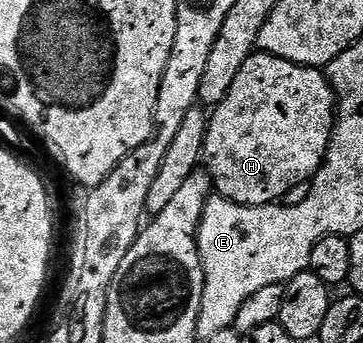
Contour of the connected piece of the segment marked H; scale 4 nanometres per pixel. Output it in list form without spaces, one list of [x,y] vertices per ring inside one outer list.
[[[252,53],[245,67],[241,67],[237,79],[233,79],[229,95],[225,95],[220,105],[214,106],[207,122],[203,161],[211,174],[214,192],[238,205],[282,202],[293,187],[311,181],[323,166],[336,124],[337,98],[323,69],[289,63],[272,53]]]

